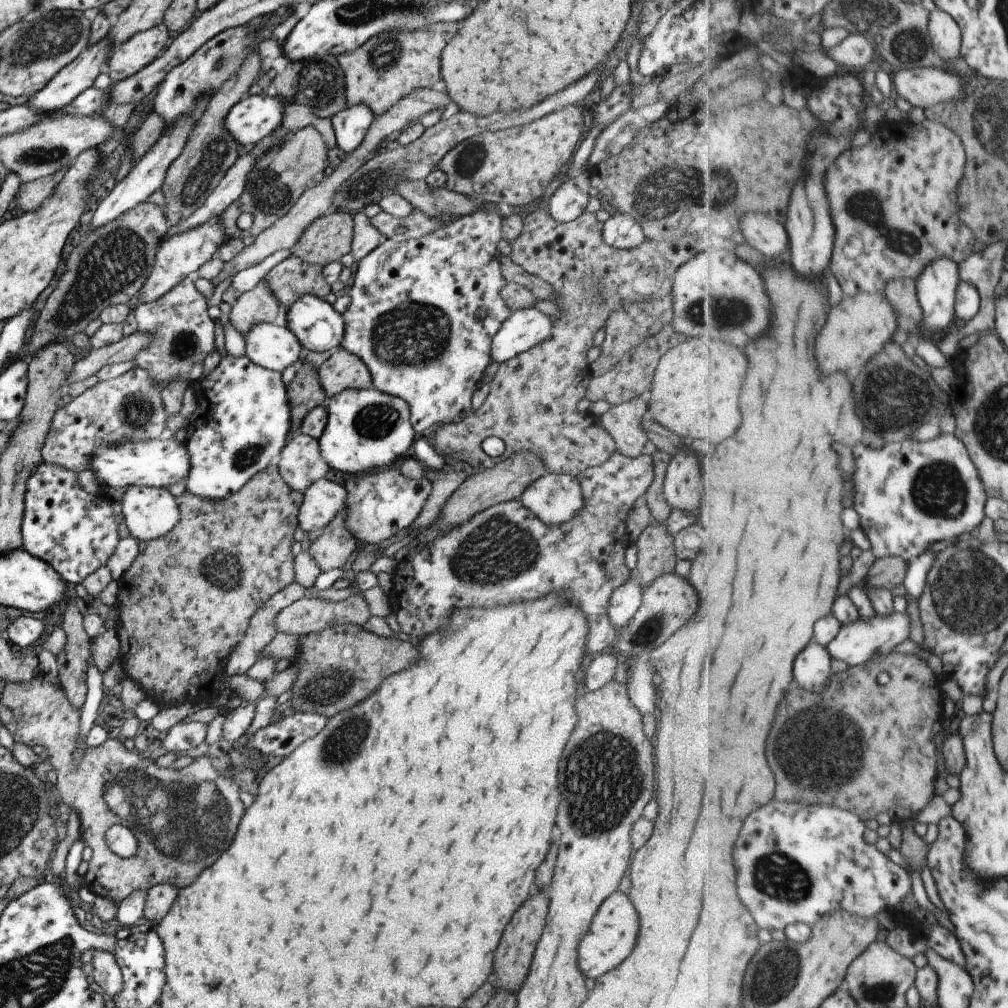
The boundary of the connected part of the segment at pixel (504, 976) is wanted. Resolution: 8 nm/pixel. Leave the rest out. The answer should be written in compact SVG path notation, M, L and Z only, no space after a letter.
M546 892L530 896L524 902L524 906L520 906L520 910L516 910L512 922L506 926L506 932L500 940L500 946L496 950L496 960L494 960L494 972L498 974L500 990L504 990L504 992L506 992L506 988L514 990L516 986L522 986L522 980L526 980L530 966L532 966L536 945L546 926L548 908L549 897Z

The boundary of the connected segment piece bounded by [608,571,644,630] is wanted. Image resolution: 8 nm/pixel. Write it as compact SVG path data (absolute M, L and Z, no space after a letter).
M634 571L622 586L618 586L612 592L608 605L608 616L610 616L610 624L614 628L620 630L636 614L642 602L643 589L639 576Z

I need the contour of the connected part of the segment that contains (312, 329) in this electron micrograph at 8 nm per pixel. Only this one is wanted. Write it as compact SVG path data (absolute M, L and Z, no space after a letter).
M304 294L286 312L287 327L308 350L331 352L342 348L344 321L332 305L322 298Z

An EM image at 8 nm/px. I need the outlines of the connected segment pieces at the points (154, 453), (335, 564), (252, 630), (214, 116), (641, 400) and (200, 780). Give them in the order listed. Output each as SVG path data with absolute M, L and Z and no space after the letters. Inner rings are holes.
M170 438L168 440L143 440L120 443L97 448L88 462L90 470L103 490L126 488L126 486L166 487L182 482L190 472L190 456L185 444Z
M342 509L332 518L332 522L323 528L322 535L312 541L309 548L308 554L321 572L349 567L349 563L359 547L356 538L348 530L344 518L345 509Z
M294 581L270 597L270 600L252 616L242 642L230 653L224 668L226 677L246 674L259 659L260 652L270 644L278 630L273 625L278 612L292 602L305 597L306 588Z
M257 49L244 60L240 70L234 76L230 76L220 86L220 90L217 90L210 98L208 108L206 108L204 116L198 120L196 128L192 130L182 154L170 164L164 184L160 188L165 197L164 214L170 227L190 218L194 214L194 210L198 210L200 205L208 200L208 195L218 186L226 171L240 156L241 148L232 135L228 134L228 130L224 126L224 118L234 104L246 97L250 86L257 82L261 68L260 53Z
M638 396L621 405L613 405L599 417L601 424L614 439L617 452L630 458L638 458L648 442L648 436L640 425L648 406L648 396Z
M108 738L98 747L84 744L84 758L78 766L74 766L72 758L72 774L68 774L68 778L60 778L59 771L57 774L55 786L58 795L65 804L80 814L82 841L92 849L92 858L83 876L83 886L97 897L109 898L112 902L119 903L136 890L147 892L153 886L161 884L180 890L190 886L198 878L198 874L216 862L228 848L245 812L238 784L233 777L220 774L212 766L208 754L194 758L191 764L177 770L159 767L153 757L144 758L137 750L128 751L120 740ZM119 823L130 828L139 842L138 852L132 858L116 856L105 841L108 828Z

